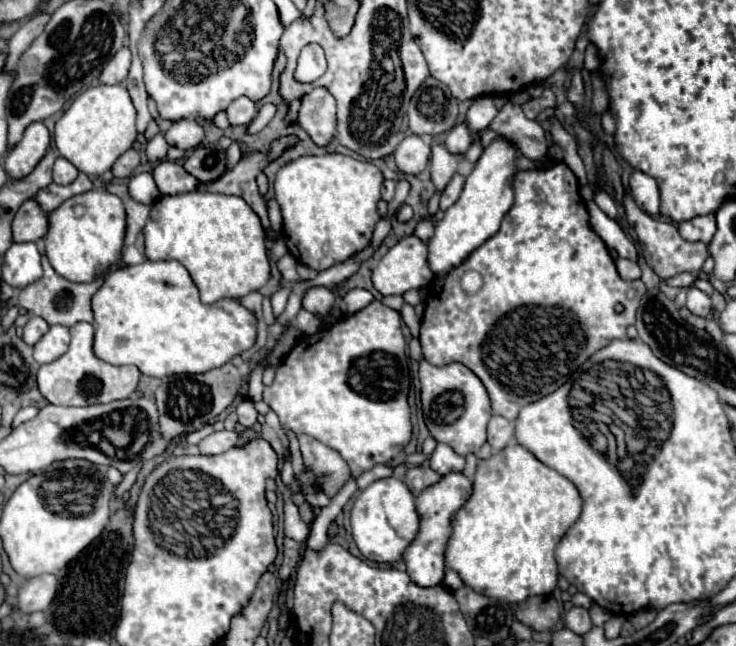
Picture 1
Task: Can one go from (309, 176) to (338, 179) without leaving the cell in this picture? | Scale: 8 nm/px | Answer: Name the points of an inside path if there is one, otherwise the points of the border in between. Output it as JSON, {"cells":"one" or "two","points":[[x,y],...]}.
{"cells":"one","points":[[334,175]]}

